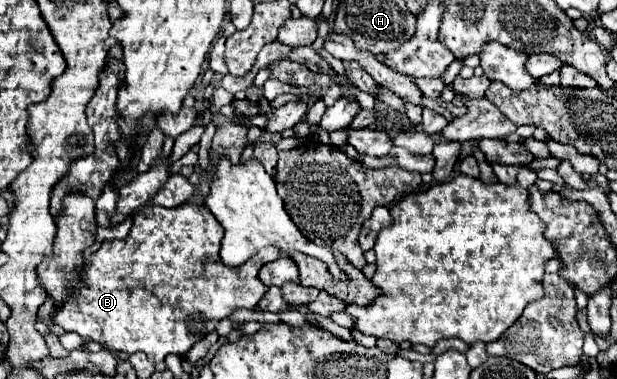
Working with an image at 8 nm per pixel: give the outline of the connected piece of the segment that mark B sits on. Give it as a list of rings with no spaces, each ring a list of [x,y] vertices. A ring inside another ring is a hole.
[[[184,203],[184,205],[178,205],[174,209],[166,209],[166,207],[158,207],[158,205],[144,205],[142,209],[138,209],[134,213],[134,221],[132,221],[132,229],[128,233],[126,239],[122,241],[104,241],[102,247],[90,255],[86,267],[82,269],[80,277],[76,277],[74,281],[74,287],[72,287],[72,293],[68,295],[68,299],[58,305],[54,309],[54,323],[60,325],[62,329],[66,331],[76,331],[80,337],[88,337],[92,341],[100,341],[102,345],[106,345],[108,349],[112,351],[124,351],[124,353],[136,353],[136,351],[144,351],[148,355],[148,359],[152,363],[158,363],[162,361],[168,353],[174,353],[174,355],[186,355],[188,349],[192,345],[196,345],[202,337],[206,337],[210,331],[214,331],[216,323],[224,317],[228,317],[234,309],[240,309],[240,307],[246,307],[246,309],[254,309],[258,305],[258,301],[262,299],[262,295],[268,291],[268,287],[258,279],[258,271],[264,263],[270,263],[270,261],[276,261],[282,253],[278,247],[264,247],[258,255],[254,255],[252,259],[248,259],[244,265],[240,267],[230,267],[230,265],[224,265],[220,261],[221,240],[223,238],[224,229],[216,219],[214,215],[204,207],[204,205],[192,205],[192,203]]]

